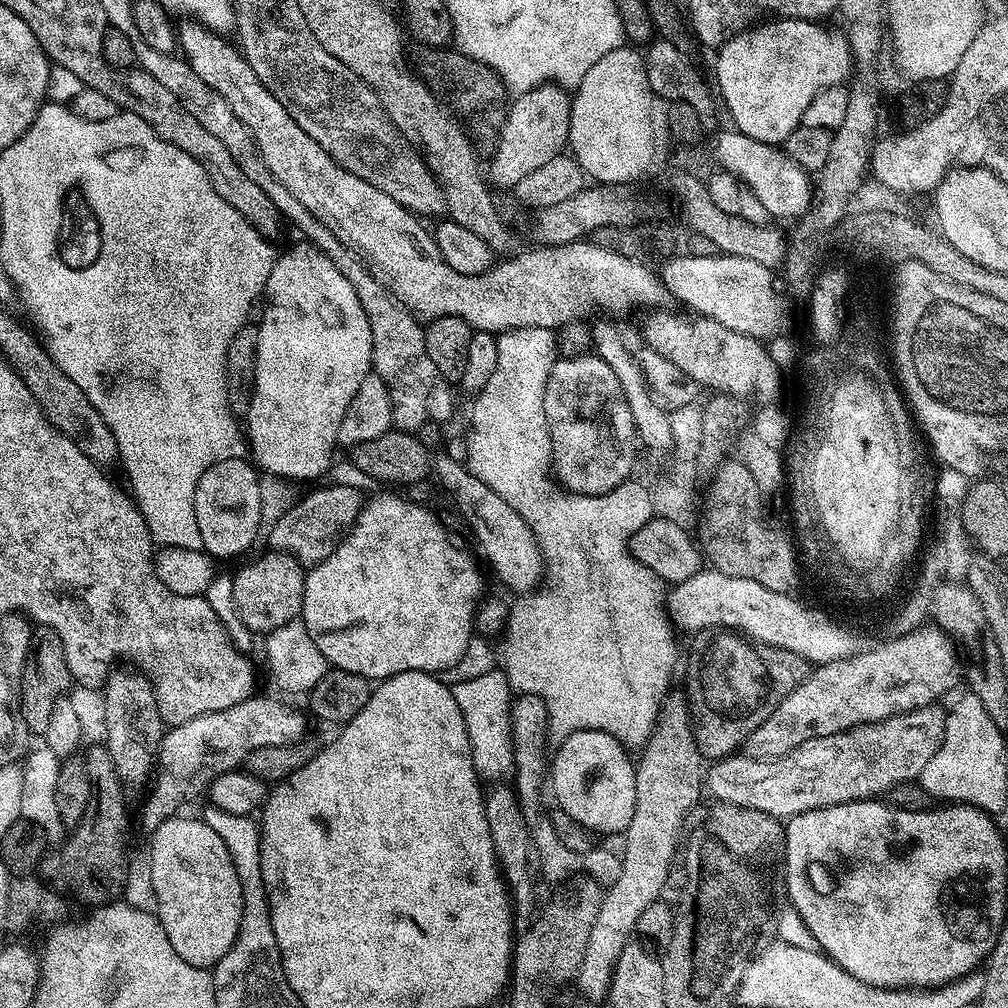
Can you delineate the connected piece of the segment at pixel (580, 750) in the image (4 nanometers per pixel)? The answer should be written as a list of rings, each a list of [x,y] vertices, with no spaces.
[[[578,730],[572,732],[569,736],[563,737],[559,741],[560,749],[555,749],[554,755],[550,760],[550,792],[556,795],[559,811],[570,814],[570,818],[574,818],[574,822],[578,822],[584,828],[592,829],[593,833],[601,834],[600,832],[617,832],[623,834],[628,831],[630,826],[630,818],[634,818],[634,802],[636,801],[636,766],[633,757],[628,757],[628,752],[621,741],[615,740],[610,734],[606,734],[602,730]]]

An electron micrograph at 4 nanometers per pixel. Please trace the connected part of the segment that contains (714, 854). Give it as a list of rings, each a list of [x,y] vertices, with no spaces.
[[[733,804],[716,806],[702,825],[708,830],[708,840],[700,844],[700,848],[704,848],[704,884],[696,884],[696,937],[690,940],[692,994],[695,999],[710,1001],[723,998],[725,993],[716,987],[724,983],[735,985],[752,959],[777,939],[776,880],[778,884],[778,861],[784,846],[784,828],[775,816]]]

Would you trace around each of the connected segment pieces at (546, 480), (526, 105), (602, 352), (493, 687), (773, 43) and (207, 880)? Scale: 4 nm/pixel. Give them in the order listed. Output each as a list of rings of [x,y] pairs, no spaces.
[[[519,328],[518,330],[499,333],[496,336],[496,342],[498,362],[494,369],[494,374],[490,375],[490,380],[486,382],[483,389],[475,393],[473,400],[476,401],[472,404],[472,433],[466,436],[468,446],[466,466],[472,472],[472,477],[475,480],[486,482],[486,486],[490,486],[490,490],[494,490],[494,494],[498,498],[504,499],[508,505],[514,506],[514,510],[518,510],[518,514],[522,514],[526,526],[530,526],[530,530],[535,534],[537,542],[540,543],[540,551],[548,548],[548,555],[544,557],[546,576],[556,576],[556,584],[560,584],[560,580],[564,580],[564,576],[604,576],[604,584],[600,584],[600,580],[592,580],[592,584],[596,584],[596,592],[592,592],[592,596],[608,596],[608,584],[662,584],[660,577],[655,576],[648,568],[643,568],[643,566],[633,559],[631,553],[628,551],[628,539],[638,530],[642,530],[642,526],[646,526],[646,522],[653,519],[654,516],[651,508],[649,485],[647,483],[639,484],[636,478],[629,478],[614,490],[607,492],[605,496],[589,496],[583,492],[567,491],[554,475],[552,439],[550,438],[550,430],[548,429],[546,399],[544,400],[544,396],[547,397],[549,395],[548,379],[550,378],[550,370],[558,359],[556,355],[555,331],[550,328]]]
[[[555,82],[540,84],[529,92],[521,92],[508,105],[508,120],[500,131],[500,141],[496,144],[496,150],[490,157],[492,174],[500,184],[514,186],[526,178],[526,174],[538,170],[550,162],[550,158],[561,155],[569,147],[568,135],[570,134],[571,106],[573,97],[565,89]]]
[[[596,320],[590,324],[590,335],[595,355],[599,356],[602,362],[606,362],[606,366],[610,366],[614,378],[618,378],[618,386],[622,386],[628,415],[638,422],[639,433],[642,434],[641,445],[647,447],[651,453],[670,453],[673,447],[673,432],[670,428],[669,413],[662,406],[658,406],[658,402],[653,398],[637,353],[628,349],[623,334],[608,320]]]
[[[495,668],[481,677],[467,679],[466,682],[451,685],[454,700],[458,703],[461,712],[464,708],[500,708],[492,720],[476,720],[476,724],[467,726],[467,736],[471,742],[472,764],[476,773],[481,779],[500,780],[504,774],[511,773],[513,769],[513,742],[512,742],[512,723],[511,723],[511,706],[514,694],[509,686],[503,669]]]
[[[772,18],[747,28],[720,45],[715,53],[715,87],[718,89],[719,99],[722,104],[724,99],[724,104],[736,123],[733,124],[735,131],[758,142],[783,145],[784,139],[803,124],[806,106],[814,102],[819,92],[825,92],[827,88],[839,88],[845,83],[843,80],[851,74],[852,64],[854,65],[852,46],[843,31],[835,32],[832,28],[823,28],[824,26],[823,23],[811,20]]]
[[[184,815],[171,816],[150,836],[152,845],[148,848],[148,876],[152,879],[152,892],[156,895],[154,912],[178,958],[182,958],[182,962],[190,962],[190,966],[211,970],[222,954],[234,946],[234,938],[238,938],[238,926],[242,922],[242,882],[238,882],[238,870],[234,870],[226,842],[222,842],[222,838],[218,838],[218,834],[214,834],[203,819],[191,820]]]

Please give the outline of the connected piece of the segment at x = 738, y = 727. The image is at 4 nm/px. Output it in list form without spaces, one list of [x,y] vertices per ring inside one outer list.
[[[705,630],[699,633],[693,640],[696,641],[693,642],[692,653],[688,656],[688,685],[686,685],[688,701],[692,707],[692,729],[694,730],[694,738],[698,742],[698,750],[700,751],[701,757],[703,757],[705,761],[715,762],[723,760],[726,756],[733,755],[737,750],[743,749],[744,744],[750,738],[750,734],[754,734],[754,730],[758,730],[758,726],[762,726],[762,722],[766,722],[770,718],[770,714],[774,714],[776,707],[778,707],[803,680],[807,680],[810,665],[807,660],[803,660],[798,654],[794,654],[790,650],[769,648],[766,644],[755,643],[732,630]]]

